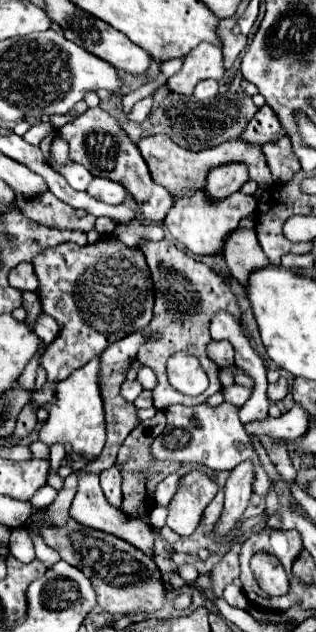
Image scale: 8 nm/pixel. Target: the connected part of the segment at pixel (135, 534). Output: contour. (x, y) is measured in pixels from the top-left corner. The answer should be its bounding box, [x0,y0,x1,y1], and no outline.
[70,475,154,557]

